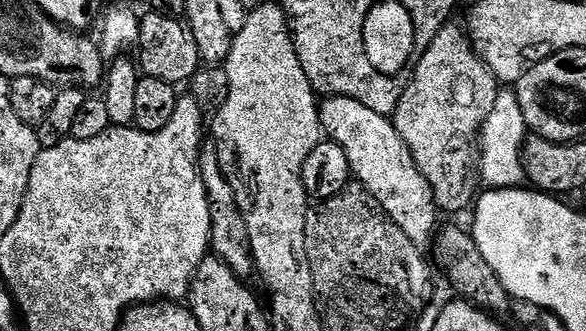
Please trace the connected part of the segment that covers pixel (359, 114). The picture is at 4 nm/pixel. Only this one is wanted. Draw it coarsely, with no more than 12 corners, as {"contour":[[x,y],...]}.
{"contour":[[349,97],[321,130],[356,182],[425,249],[439,208],[392,118]]}

